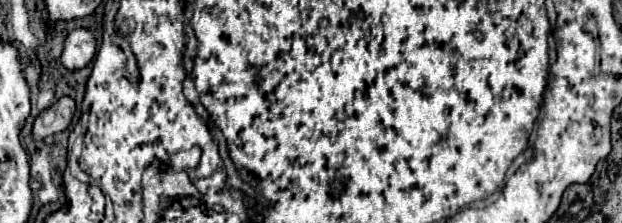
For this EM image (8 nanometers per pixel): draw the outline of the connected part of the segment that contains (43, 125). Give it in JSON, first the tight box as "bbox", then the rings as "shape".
{"bbox":[34,97,74,139],"shape":[[[62,97],[60,101],[56,101],[52,107],[44,109],[36,121],[34,121],[34,139],[44,139],[44,137],[50,137],[54,133],[60,133],[60,131],[66,131],[72,117],[74,117],[74,99],[70,97]]]}

